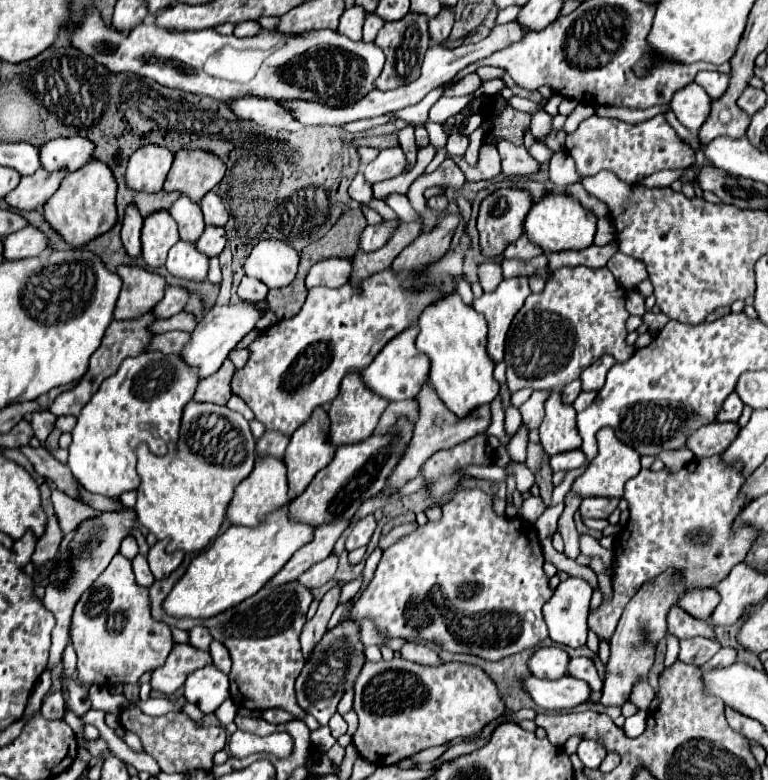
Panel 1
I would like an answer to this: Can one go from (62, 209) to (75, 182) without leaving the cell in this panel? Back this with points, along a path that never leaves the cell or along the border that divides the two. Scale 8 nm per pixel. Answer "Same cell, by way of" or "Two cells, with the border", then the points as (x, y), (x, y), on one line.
Same cell, by way of (63, 196)

